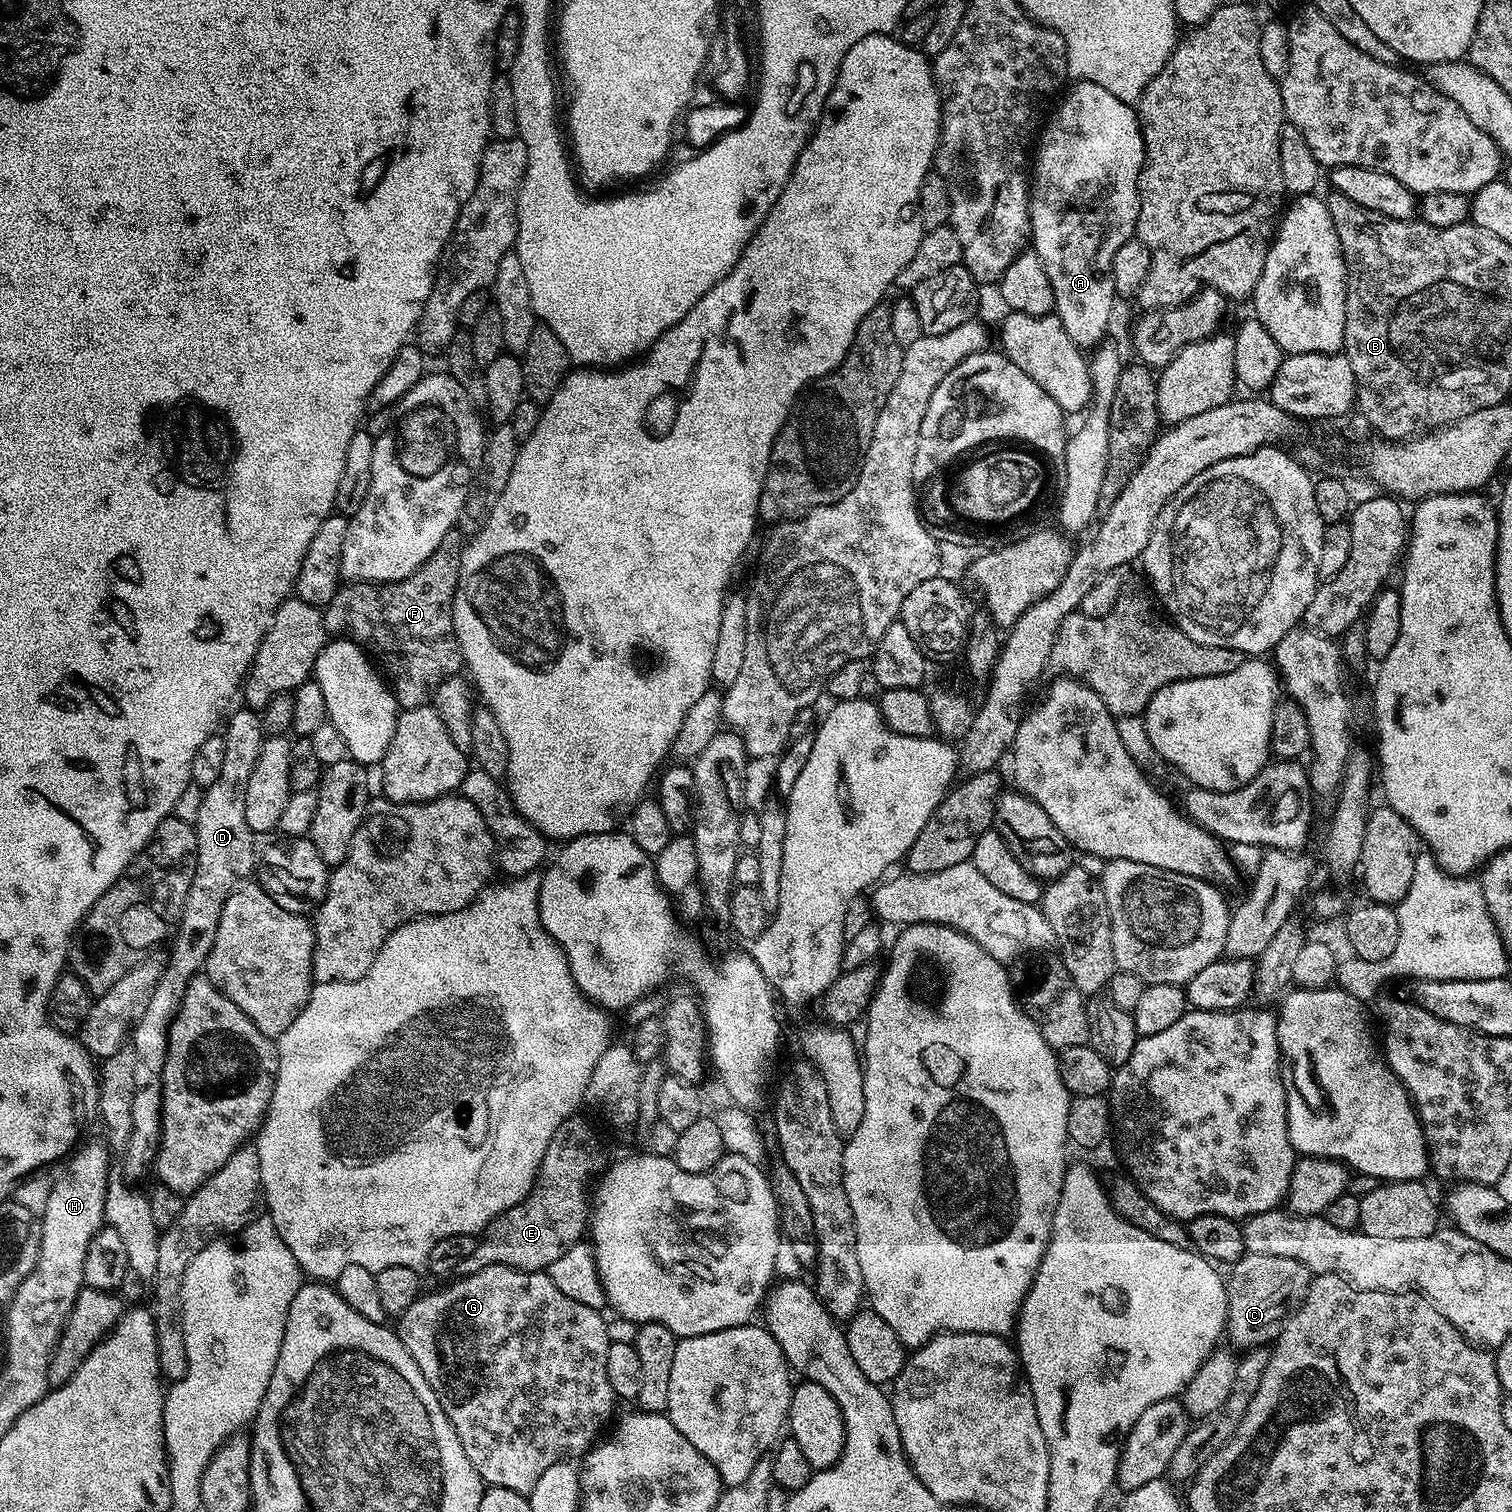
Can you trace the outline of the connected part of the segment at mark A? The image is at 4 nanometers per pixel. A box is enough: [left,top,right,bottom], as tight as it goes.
[1030,80,1144,350]

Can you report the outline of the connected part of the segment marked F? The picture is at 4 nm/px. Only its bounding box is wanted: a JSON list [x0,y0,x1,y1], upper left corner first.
[323,532,465,709]

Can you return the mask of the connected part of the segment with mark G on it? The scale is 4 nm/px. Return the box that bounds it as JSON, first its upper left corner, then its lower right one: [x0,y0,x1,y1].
[399,1265,614,1494]

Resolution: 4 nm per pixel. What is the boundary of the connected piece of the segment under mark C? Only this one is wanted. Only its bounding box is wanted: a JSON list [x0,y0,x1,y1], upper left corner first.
[1226,1254,1314,1350]

